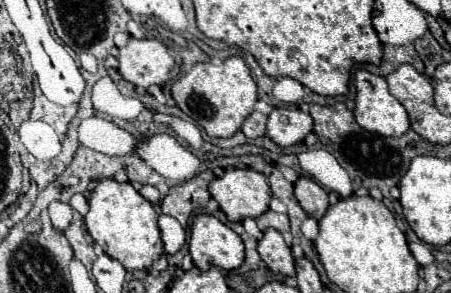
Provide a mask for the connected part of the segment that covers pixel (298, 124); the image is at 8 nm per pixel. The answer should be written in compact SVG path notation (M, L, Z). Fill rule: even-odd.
M280 105L268 115L268 131L266 135L278 147L290 147L302 143L304 137L312 131L312 119L308 113L302 113L294 105Z

